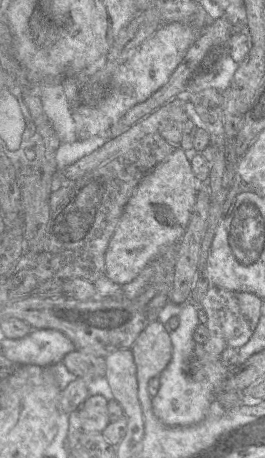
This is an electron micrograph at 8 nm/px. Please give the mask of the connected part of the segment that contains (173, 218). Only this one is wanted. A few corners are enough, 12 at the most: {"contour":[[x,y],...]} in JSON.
{"contour":[[181,147],[143,177],[105,253],[132,282],[180,241],[199,183]]}

